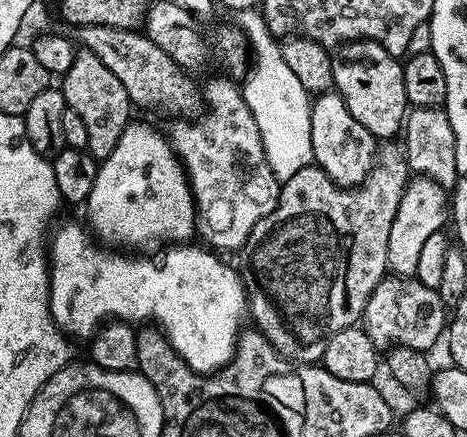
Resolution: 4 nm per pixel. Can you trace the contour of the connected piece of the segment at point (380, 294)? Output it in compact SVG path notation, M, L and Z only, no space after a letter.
M388 274L373 290L361 317L361 327L373 338L375 347L390 349L394 345L412 347L413 350L430 353L435 343L440 343L449 324L449 308L436 289L406 276Z

